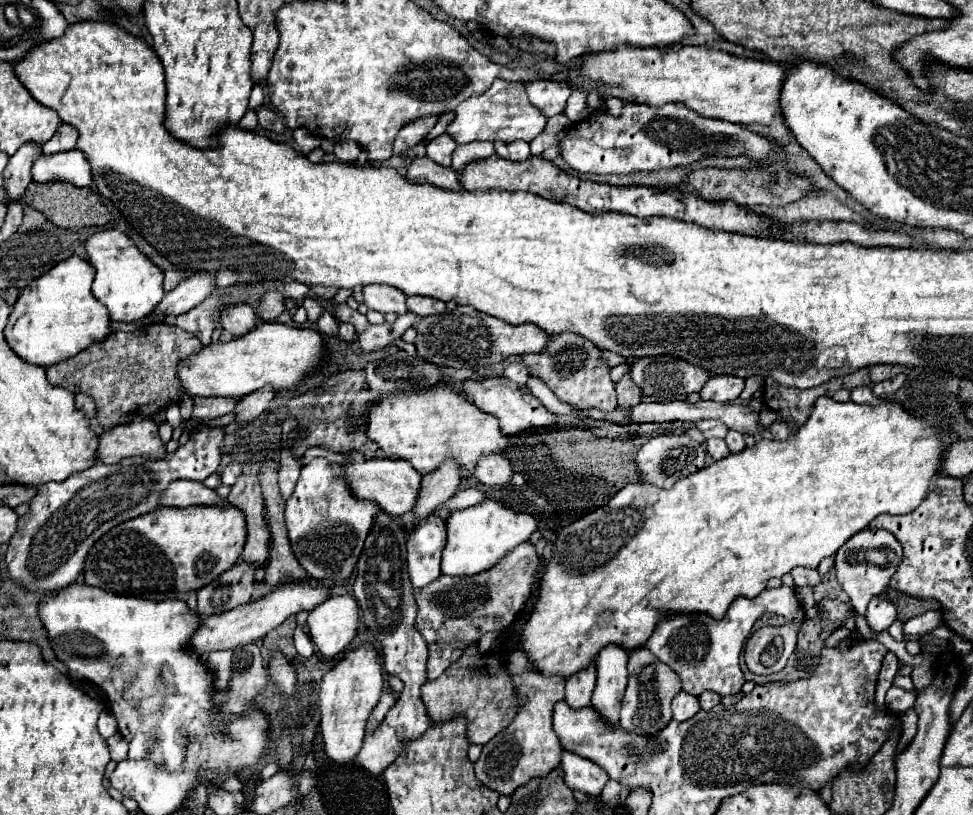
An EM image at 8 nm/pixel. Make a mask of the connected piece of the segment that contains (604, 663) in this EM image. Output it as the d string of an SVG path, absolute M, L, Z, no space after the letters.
M608 644L600 650L596 658L598 682L592 696L592 706L604 714L604 718L612 724L618 724L620 702L628 682L628 652L618 644Z

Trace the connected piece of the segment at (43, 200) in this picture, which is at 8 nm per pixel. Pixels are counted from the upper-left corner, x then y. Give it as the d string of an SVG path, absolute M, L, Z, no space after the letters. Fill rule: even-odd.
M66 182L40 184L36 190L26 190L24 198L20 198L20 200L24 204L28 204L30 208L40 210L56 226L68 228L68 230L80 230L80 228L86 228L86 226L102 226L110 220L108 208L100 202L100 196L94 190L78 188L78 186L72 186L72 184L66 184ZM82 218L84 218L84 222L82 222Z

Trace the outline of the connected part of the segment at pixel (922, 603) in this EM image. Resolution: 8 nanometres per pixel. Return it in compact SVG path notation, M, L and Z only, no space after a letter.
M890 588L885 592L885 596L898 606L898 618L902 622L906 622L906 620L910 620L914 616L920 616L920 614L924 614L928 610L940 610L940 602L936 602L936 600L914 598L914 596L908 596L908 594Z

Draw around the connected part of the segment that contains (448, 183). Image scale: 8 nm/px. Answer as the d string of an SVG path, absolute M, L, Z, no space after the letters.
M430 158L412 160L410 166L408 166L406 178L410 182L430 182L434 186L440 186L440 188L446 188L446 190L454 190L454 192L462 190L458 172L454 172L452 168L440 166L438 162L430 160Z

